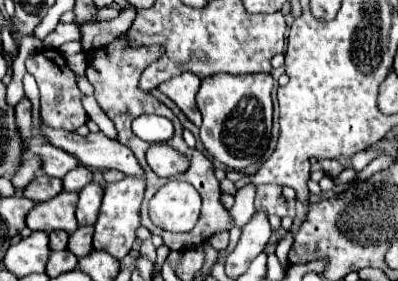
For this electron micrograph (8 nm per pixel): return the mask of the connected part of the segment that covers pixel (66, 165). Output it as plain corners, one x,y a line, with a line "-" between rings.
40,144
40,146
32,146
30,148
36,156
40,156
42,160
42,172
48,174
50,178
64,178
66,172
70,172
72,168
76,168
76,160
70,154
64,154
60,150
56,150
54,146
48,144

